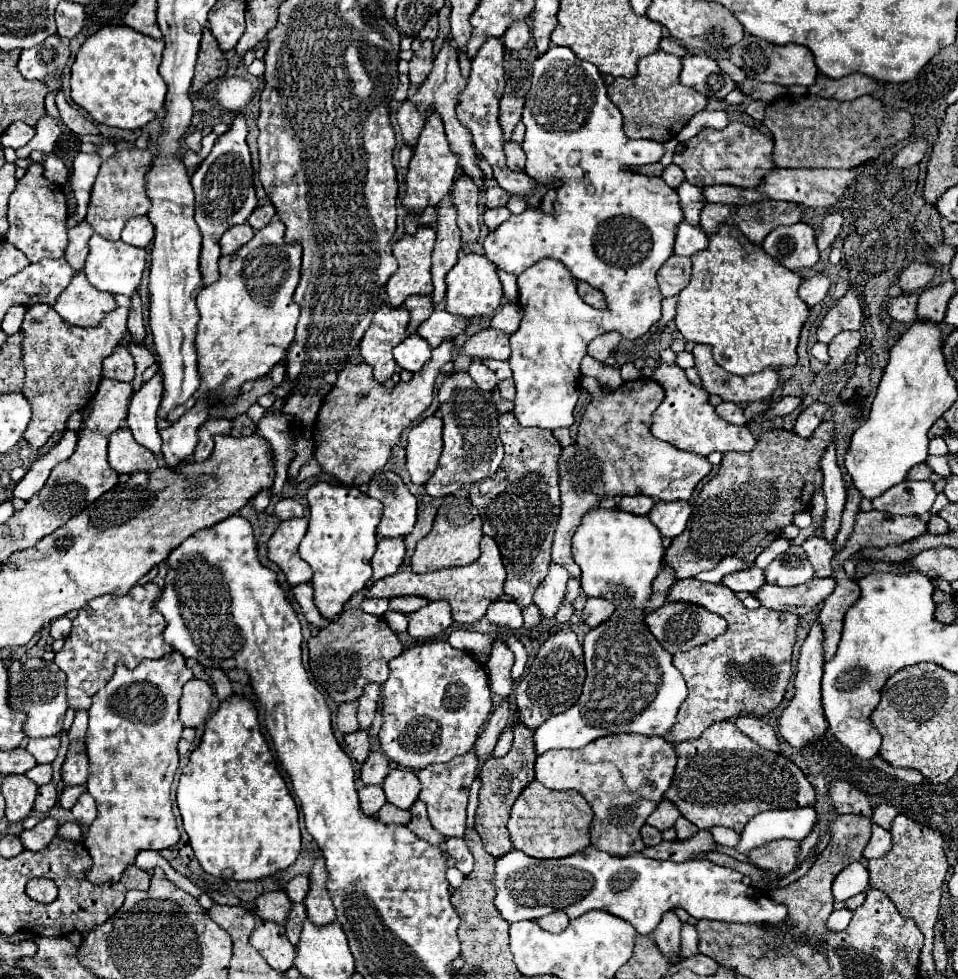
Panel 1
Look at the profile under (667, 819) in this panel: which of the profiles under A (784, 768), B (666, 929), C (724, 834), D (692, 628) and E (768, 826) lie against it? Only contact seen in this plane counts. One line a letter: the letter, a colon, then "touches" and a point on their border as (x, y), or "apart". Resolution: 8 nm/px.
A: touches (674, 804)
B: apart
C: apart
D: apart
E: apart

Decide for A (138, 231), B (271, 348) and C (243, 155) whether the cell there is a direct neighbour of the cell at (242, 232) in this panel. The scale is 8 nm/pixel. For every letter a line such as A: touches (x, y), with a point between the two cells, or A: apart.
A: apart
B: touches (239, 247)
C: touches (225, 231)

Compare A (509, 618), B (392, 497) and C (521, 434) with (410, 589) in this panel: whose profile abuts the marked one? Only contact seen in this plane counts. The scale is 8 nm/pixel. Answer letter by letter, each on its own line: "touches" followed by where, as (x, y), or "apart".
A: touches (489, 605)
B: apart
C: touches (501, 558)

